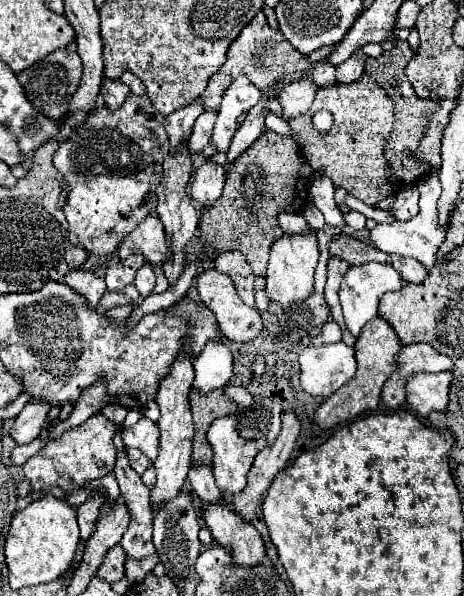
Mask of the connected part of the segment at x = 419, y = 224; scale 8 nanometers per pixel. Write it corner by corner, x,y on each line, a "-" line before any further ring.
438,173
430,175
428,179
418,183
418,191
422,195
422,207
420,213
404,223
378,223
374,229
370,229
370,243
384,251
384,253
398,253
402,257
414,257
418,259
426,269
430,269
436,263
436,251
444,241
444,231
438,223
438,209
436,201
440,199
440,179

